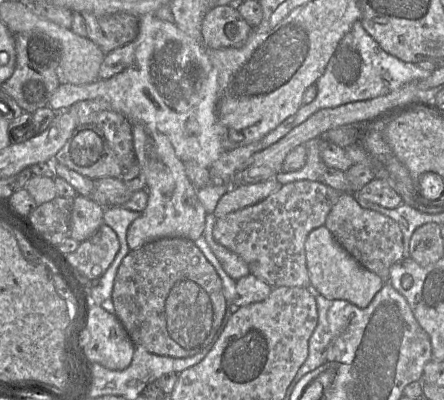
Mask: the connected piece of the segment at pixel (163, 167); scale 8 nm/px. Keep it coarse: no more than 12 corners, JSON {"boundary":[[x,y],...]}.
{"boundary":[[132,125],[147,206],[127,230],[130,250],[195,242],[206,210],[168,137]]}

